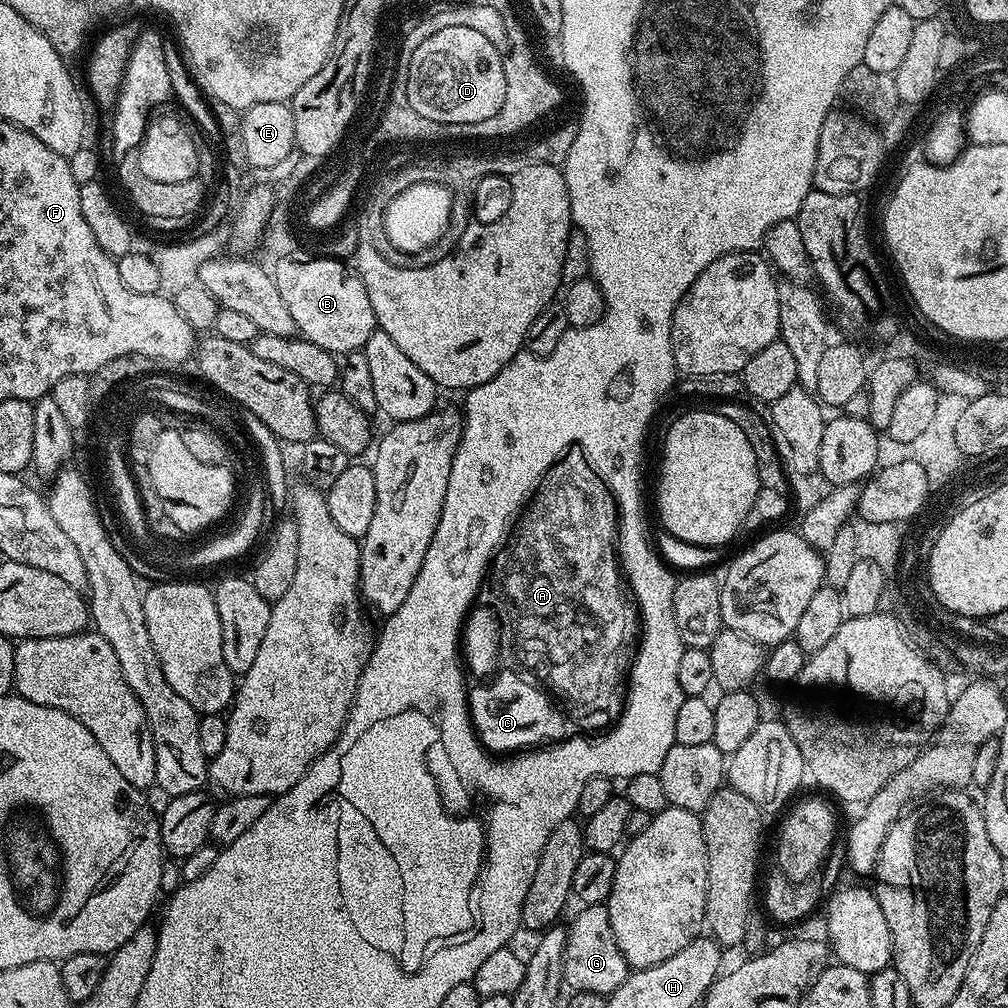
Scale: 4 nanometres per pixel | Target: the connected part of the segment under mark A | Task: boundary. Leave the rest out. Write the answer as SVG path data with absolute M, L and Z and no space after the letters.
M569 447L568 451L561 455L559 461L553 463L552 467L548 469L548 473L541 480L533 498L529 501L527 507L523 509L518 522L519 524L507 539L507 542L496 553L490 565L491 579L492 576L496 579L496 588L500 591L501 598L512 607L512 628L516 631L516 648L520 651L520 656L524 659L525 666L541 681L536 680L563 705L569 717L572 715L584 727L581 729L607 729L609 725L620 719L622 680L628 676L628 667L632 659L634 659L634 649L638 644L638 612L630 603L629 597L626 595L625 585L622 583L622 569L618 563L618 513L616 511L616 502L612 499L612 493L608 491L608 487L600 481L600 476L595 467L589 464L583 447Z

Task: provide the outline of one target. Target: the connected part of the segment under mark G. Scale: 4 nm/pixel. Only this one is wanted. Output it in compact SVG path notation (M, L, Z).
M585 904L581 912L567 925L568 937L562 958L563 983L572 992L593 992L602 997L611 996L630 974L630 969L618 942L614 942L614 930L610 930L610 914L604 904Z

